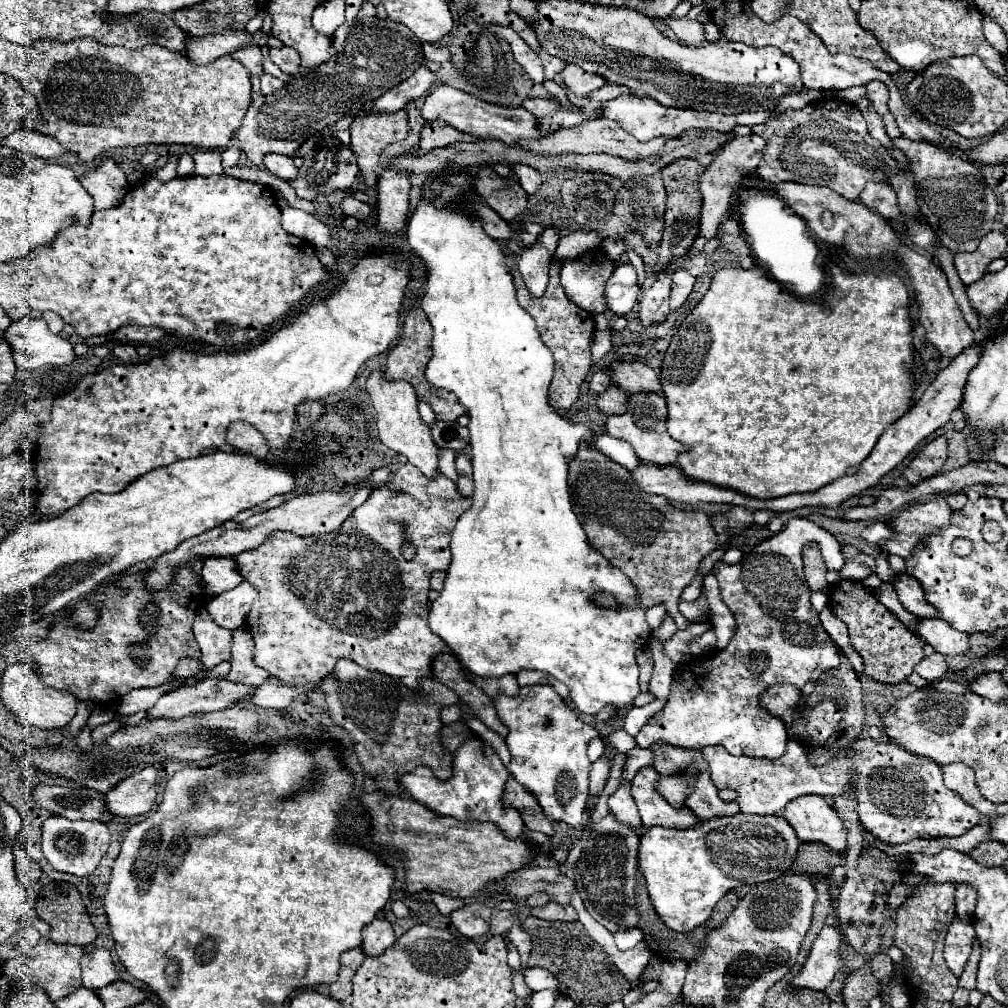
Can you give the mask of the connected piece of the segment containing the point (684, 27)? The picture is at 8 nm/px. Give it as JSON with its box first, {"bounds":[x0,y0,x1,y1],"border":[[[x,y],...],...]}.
{"bounds":[659,16,705,46],"border":[[[687,16],[683,18],[661,18],[659,20],[661,24],[665,24],[667,28],[671,28],[675,32],[675,36],[685,42],[687,46],[697,46],[699,42],[705,42],[705,36],[703,36],[703,26],[697,22],[697,20],[691,20]]]}

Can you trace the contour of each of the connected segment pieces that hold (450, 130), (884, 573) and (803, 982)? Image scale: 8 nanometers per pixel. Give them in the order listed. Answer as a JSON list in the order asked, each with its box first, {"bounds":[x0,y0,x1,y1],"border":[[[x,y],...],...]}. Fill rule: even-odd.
[{"bounds":[415,120,475,154],"border":[[[437,120],[437,122],[427,122],[421,134],[421,142],[415,148],[415,154],[427,154],[429,150],[441,148],[441,146],[449,146],[453,142],[475,142],[475,136],[463,134],[459,130],[455,130],[453,126],[447,126],[447,122]]]},{"bounds":[875,552,895,582],"border":[[[879,552],[877,556],[875,556],[875,574],[883,580],[883,582],[891,582],[895,576],[893,576],[893,570],[891,570],[891,566],[889,566],[889,562],[887,562],[887,554],[883,554],[883,552]]]},{"bounds":[789,926,843,992],"border":[[[823,926],[805,966],[789,982],[789,992],[797,992],[803,988],[825,990],[831,984],[837,970],[843,966],[839,958],[839,948],[841,948],[839,930],[835,926]]]}]

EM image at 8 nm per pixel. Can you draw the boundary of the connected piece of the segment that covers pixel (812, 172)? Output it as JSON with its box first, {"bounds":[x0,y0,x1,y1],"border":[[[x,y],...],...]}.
{"bounds":[753,100,897,200],"border":[[[843,100],[813,102],[799,110],[785,110],[771,116],[765,124],[753,126],[755,134],[767,138],[767,152],[757,168],[765,182],[799,182],[827,186],[847,200],[857,200],[867,182],[887,182],[897,170],[895,160],[867,134],[859,110]]]}

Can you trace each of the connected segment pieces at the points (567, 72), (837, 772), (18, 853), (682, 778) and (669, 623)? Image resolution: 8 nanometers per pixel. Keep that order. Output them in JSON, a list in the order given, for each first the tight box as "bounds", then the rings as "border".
[{"bounds":[561,64,605,98],"border":[[[575,64],[565,66],[565,70],[561,72],[561,76],[563,76],[565,86],[571,88],[579,98],[585,98],[589,92],[593,92],[593,90],[597,90],[597,88],[601,88],[605,84],[605,78],[601,74],[583,72]]]},{"bounds":[701,740,981,844],"border":[[[795,740],[787,742],[787,754],[777,760],[733,756],[723,746],[707,746],[701,752],[717,790],[735,790],[739,794],[737,804],[745,814],[775,814],[799,796],[817,794],[833,798],[855,790],[853,798],[859,804],[861,824],[883,842],[903,844],[915,838],[959,836],[981,822],[981,814],[943,784],[937,762],[911,754],[893,742],[853,740],[825,766],[813,766]]]},{"bounds":[13,846,43,886],"border":[[[13,846],[13,856],[15,856],[15,874],[17,874],[19,882],[23,886],[33,886],[39,880],[39,876],[43,874],[39,864],[35,860],[31,860],[21,846]]]},{"bounds":[655,766,699,808],"border":[[[687,766],[685,772],[681,774],[671,774],[671,776],[661,776],[655,782],[655,790],[663,794],[663,798],[673,806],[673,808],[683,808],[685,798],[691,794],[695,786],[695,776],[699,770],[695,766]]]},{"bounds":[651,616,677,642],"border":[[[665,616],[665,620],[661,622],[661,626],[655,628],[655,630],[651,632],[651,636],[657,638],[657,640],[661,640],[661,642],[667,642],[675,632],[677,632],[677,626],[675,626],[673,618],[671,618],[671,616]]]}]

